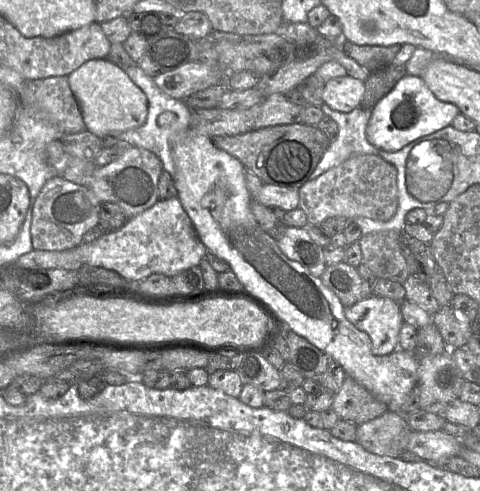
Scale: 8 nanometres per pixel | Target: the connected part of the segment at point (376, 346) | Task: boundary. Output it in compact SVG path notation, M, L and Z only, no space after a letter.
M371 294L353 306L345 307L344 313L348 321L368 334L374 354L387 355L399 348L399 333L404 323L400 303L391 298Z

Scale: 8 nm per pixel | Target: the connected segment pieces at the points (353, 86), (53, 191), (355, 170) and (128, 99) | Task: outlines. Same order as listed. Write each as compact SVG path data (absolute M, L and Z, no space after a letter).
M346 75L324 83L322 100L333 110L348 113L361 105L365 92L365 82Z
M54 175L42 187L33 205L30 228L33 249L62 251L82 244L83 235L99 223L100 204L89 187Z
M357 155L336 167L330 168L316 179L308 180L299 188L299 195L298 207L305 212L309 225L320 225L331 217L345 217L349 220L366 217L389 221L398 208L397 169L378 155Z
M94 59L94 60L87 61L68 76L68 82L69 82L70 89L80 107L80 111L82 114L83 121L85 123L86 130L96 135L97 137L103 139L109 135L118 136L120 133L123 133L128 130L136 129L145 123L146 118L147 118L147 113L148 113L148 101L145 94L141 91L139 87L137 87L128 78L128 76L126 75L123 69L113 64L111 61L107 59Z

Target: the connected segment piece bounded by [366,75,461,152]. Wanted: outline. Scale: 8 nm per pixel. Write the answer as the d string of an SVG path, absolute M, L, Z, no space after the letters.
M406 75L402 77L390 93L376 103L372 109L371 118L366 128L368 141L378 149L394 152L399 151L409 143L452 125L453 119L461 112L453 103L439 100L429 89L420 76Z

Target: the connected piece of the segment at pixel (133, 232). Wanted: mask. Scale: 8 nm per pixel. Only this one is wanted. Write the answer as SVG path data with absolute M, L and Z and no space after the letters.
M173 197L159 199L151 208L128 218L120 229L104 232L95 241L87 243L85 264L114 271L128 283L136 284L152 274L172 278L198 266L207 253L179 198Z

